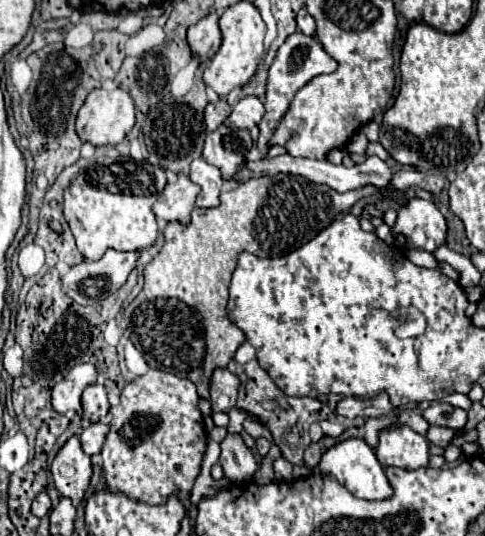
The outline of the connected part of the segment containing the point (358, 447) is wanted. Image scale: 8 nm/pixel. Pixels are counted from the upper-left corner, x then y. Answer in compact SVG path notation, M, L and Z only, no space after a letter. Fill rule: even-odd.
M347 439L347 441L341 441L337 445L333 445L319 461L316 469L309 469L305 465L293 467L293 477L295 479L307 478L315 473L319 473L323 476L334 475L335 479L357 499L369 499L369 501L375 501L375 499L389 499L393 495L393 489L385 477L385 471L383 467L379 465L377 457L375 457L375 451L361 439Z

